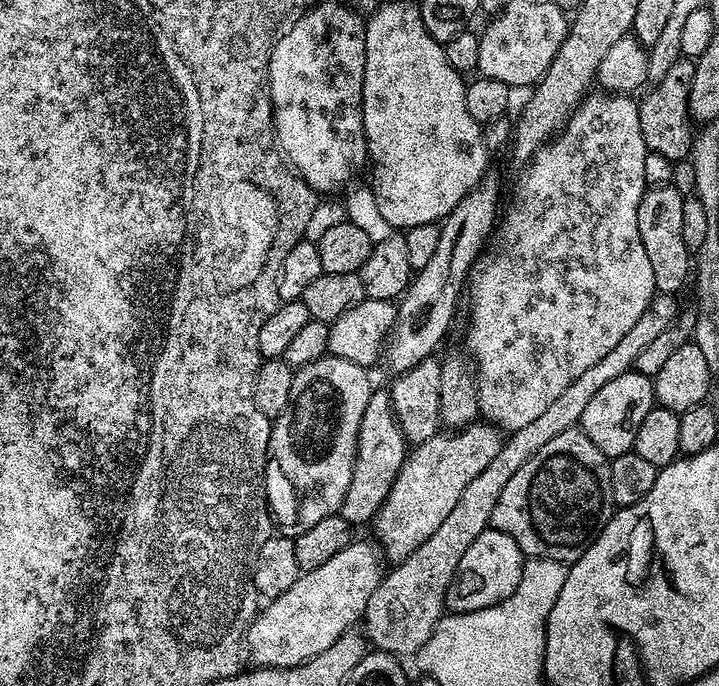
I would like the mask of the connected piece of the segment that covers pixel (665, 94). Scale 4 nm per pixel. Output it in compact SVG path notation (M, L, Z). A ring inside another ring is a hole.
M691 59L676 60L674 66L666 70L661 80L655 81L651 85L652 89L649 87L643 93L644 101L641 99L638 104L642 138L649 152L662 154L662 158L673 162L689 159L689 152L692 148L694 124L688 114L688 99L690 98L690 82L694 82L695 69L695 63Z

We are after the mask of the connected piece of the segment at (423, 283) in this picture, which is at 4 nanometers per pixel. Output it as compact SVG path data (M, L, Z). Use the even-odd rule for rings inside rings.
M493 174L485 175L462 202L440 224L438 234L438 250L434 250L434 258L426 262L413 275L408 289L398 301L396 309L396 324L392 334L386 341L382 353L383 359L393 368L393 373L399 374L410 370L423 360L429 359L432 352L444 340L452 319L456 316L456 303L460 300L460 287L465 287L470 273L481 257L488 234L498 220L496 210L500 204L500 180Z

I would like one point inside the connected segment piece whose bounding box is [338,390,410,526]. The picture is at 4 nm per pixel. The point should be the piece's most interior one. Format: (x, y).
(381, 450)

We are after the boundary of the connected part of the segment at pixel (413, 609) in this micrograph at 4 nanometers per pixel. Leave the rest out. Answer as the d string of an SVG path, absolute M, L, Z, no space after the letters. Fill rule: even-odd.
M672 294L653 296L642 318L634 322L633 328L618 342L618 346L614 346L614 350L610 350L606 358L601 358L581 376L574 378L574 382L570 382L570 386L566 386L566 390L562 390L562 394L554 398L554 403L539 418L522 426L522 430L511 433L501 443L490 466L486 466L486 470L482 470L482 474L478 474L478 478L474 478L474 482L470 482L470 486L462 490L462 498L458 498L458 503L442 521L442 526L438 526L438 530L434 530L434 534L430 534L430 538L426 538L426 542L418 546L418 550L414 550L414 554L407 556L400 564L389 567L389 572L387 569L374 594L370 594L370 602L362 617L367 643L373 649L405 658L404 656L411 657L424 645L426 638L430 638L430 634L436 629L436 623L445 615L444 595L458 570L458 562L462 562L462 554L466 554L466 550L470 550L474 543L474 538L478 538L478 534L482 534L491 525L494 506L498 506L498 494L502 494L506 482L510 482L510 478L514 478L514 474L518 474L518 470L522 470L522 466L526 466L526 462L530 462L530 458L534 458L534 454L538 454L538 450L542 450L542 446L546 446L550 438L558 438L562 430L577 427L590 398L594 398L594 394L598 394L598 390L602 390L606 382L618 378L618 374L633 371L642 349L676 320L676 300L677 297Z

